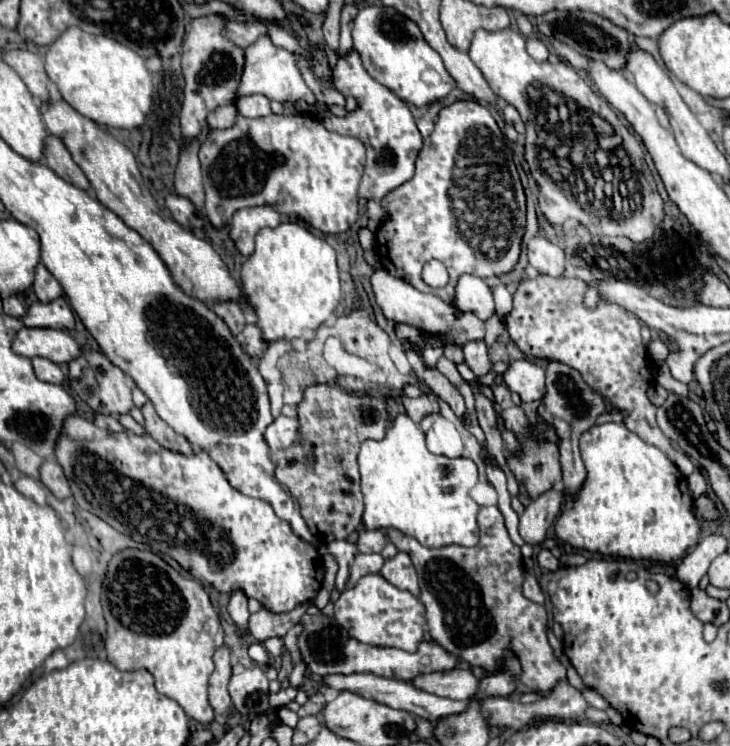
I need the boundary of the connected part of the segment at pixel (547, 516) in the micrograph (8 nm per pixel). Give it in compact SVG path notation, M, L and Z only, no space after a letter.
M546 490L540 498L532 500L530 506L520 516L520 536L528 544L540 544L546 538L546 530L560 514L564 502L564 492Z

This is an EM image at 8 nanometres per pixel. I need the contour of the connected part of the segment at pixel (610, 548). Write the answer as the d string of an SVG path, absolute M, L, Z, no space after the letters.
M608 422L608 424L602 424L602 426L594 426L594 428L590 428L588 432L584 432L584 434L582 434L582 438L580 438L580 452L582 452L582 460L584 460L586 470L588 470L588 482L584 484L584 490L580 490L580 498L576 498L576 506L568 506L568 500L566 500L566 506L564 506L564 510L562 510L562 516L560 516L560 518L558 518L558 522L556 522L556 536L558 536L560 540L564 540L564 542L572 544L574 548L582 548L582 550L588 550L588 552L600 552L600 554L604 554L604 556L620 556L620 558L632 558L632 560L654 560L654 562L662 562L662 564L676 562L676 560L678 560L678 558L682 558L682 556L684 556L692 546L696 546L696 542L698 542L698 538L700 538L700 520L698 520L698 518L696 518L696 514L694 514L694 498L690 496L688 486L684 486L684 476L682 476L682 474L680 474L680 470L674 466L674 462L670 462L670 460L666 458L666 454L664 454L662 450L658 450L658 448L654 448L654 446L646 444L640 436L636 436L634 432L630 432L624 424Z

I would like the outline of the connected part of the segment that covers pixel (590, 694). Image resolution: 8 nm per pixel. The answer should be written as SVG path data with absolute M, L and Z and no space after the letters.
M584 690L582 694L584 694L584 698L586 698L594 708L598 708L598 710L606 710L606 708L610 706L610 704L608 704L598 692L594 692L594 690Z

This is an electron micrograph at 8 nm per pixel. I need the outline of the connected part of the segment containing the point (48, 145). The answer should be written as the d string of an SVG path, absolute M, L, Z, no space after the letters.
M52 134L46 136L46 140L44 140L44 162L46 162L60 178L72 182L72 184L78 186L78 188L88 190L90 182L88 182L88 178L84 176L84 172L78 168L78 164L72 160L72 156L70 156L68 148L64 146L62 138L56 138L56 136L52 136Z

